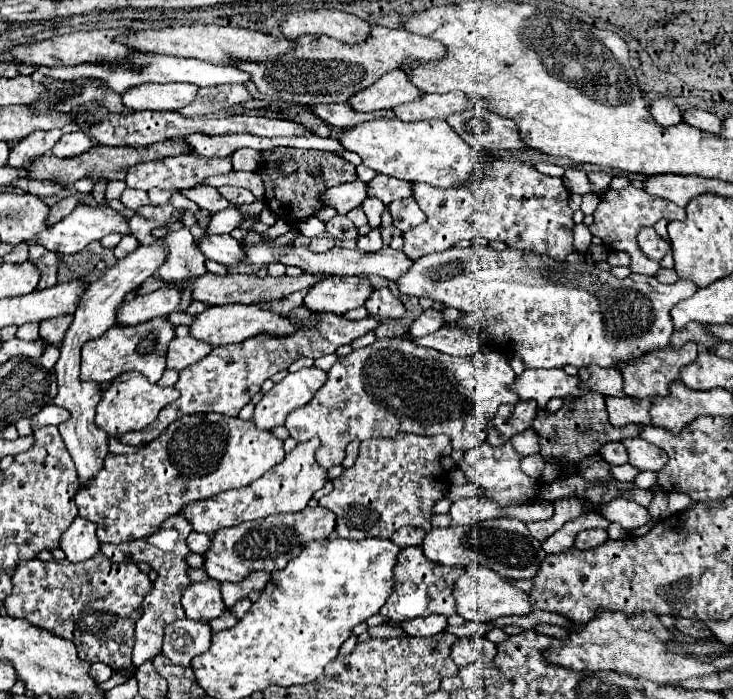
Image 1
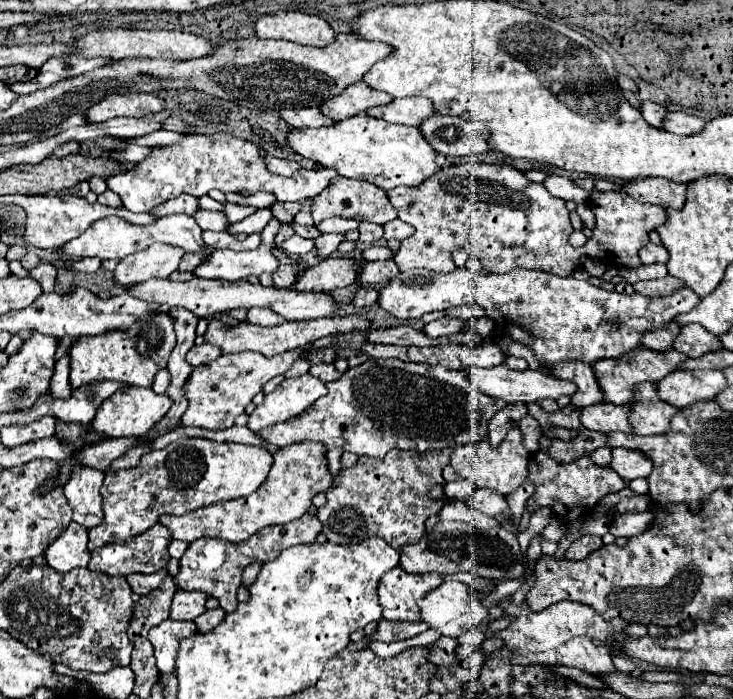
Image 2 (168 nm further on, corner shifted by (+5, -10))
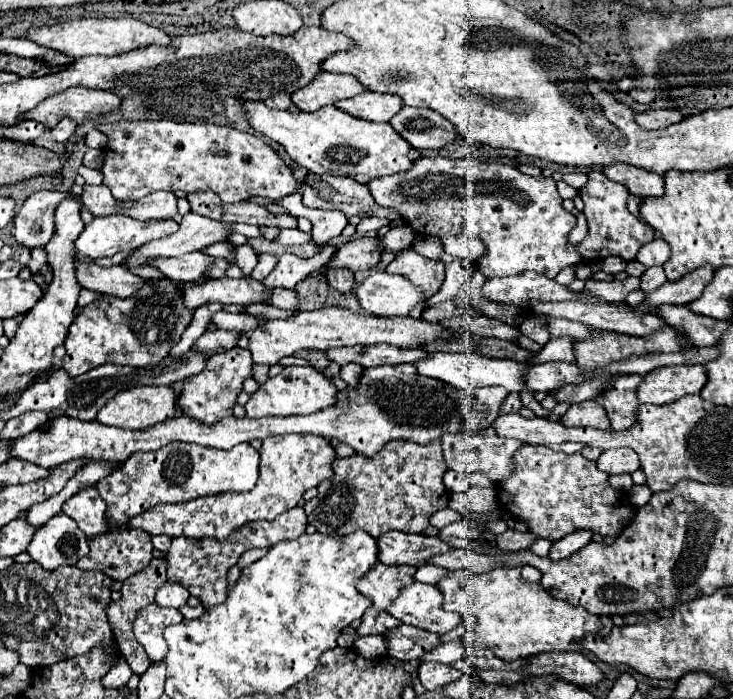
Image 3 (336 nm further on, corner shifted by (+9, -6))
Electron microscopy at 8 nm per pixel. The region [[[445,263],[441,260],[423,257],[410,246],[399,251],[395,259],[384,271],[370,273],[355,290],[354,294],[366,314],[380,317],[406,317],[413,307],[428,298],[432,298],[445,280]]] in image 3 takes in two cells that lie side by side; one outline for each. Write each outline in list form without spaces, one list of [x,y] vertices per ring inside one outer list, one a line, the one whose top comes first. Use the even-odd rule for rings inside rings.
[[[410,246],[399,251],[395,259],[384,271],[392,274],[405,275],[425,292],[426,299],[432,298],[441,288],[445,280],[445,263],[441,260],[423,257]]]
[[[375,271],[354,292],[366,314],[406,317],[413,307],[426,300],[425,292],[405,275]]]

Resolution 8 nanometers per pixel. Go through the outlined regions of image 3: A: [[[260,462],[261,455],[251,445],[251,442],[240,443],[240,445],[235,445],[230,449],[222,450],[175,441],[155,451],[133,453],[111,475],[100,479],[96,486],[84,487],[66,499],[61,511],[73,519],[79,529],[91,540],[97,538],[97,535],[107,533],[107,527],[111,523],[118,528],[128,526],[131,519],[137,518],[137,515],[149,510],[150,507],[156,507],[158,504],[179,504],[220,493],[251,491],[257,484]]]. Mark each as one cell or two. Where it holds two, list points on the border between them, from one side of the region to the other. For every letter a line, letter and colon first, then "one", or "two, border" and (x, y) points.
A: two, border (96, 486), (95, 488), (100, 498), (105, 503), (104, 516), (107, 526)

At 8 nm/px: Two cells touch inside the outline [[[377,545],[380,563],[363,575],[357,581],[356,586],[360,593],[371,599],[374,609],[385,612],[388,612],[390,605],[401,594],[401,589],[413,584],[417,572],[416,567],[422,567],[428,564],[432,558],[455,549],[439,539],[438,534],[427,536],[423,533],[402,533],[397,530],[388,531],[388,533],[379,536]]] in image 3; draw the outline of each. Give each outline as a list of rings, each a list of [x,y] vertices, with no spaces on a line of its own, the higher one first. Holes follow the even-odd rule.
[[[388,531],[377,538],[379,547],[380,563],[388,566],[412,566],[422,567],[436,556],[455,549],[439,539],[438,534],[427,536],[423,533],[402,533],[402,531]]]
[[[378,563],[357,581],[357,589],[371,599],[373,608],[388,612],[390,605],[401,594],[401,589],[415,581],[417,569],[412,566],[388,566]]]

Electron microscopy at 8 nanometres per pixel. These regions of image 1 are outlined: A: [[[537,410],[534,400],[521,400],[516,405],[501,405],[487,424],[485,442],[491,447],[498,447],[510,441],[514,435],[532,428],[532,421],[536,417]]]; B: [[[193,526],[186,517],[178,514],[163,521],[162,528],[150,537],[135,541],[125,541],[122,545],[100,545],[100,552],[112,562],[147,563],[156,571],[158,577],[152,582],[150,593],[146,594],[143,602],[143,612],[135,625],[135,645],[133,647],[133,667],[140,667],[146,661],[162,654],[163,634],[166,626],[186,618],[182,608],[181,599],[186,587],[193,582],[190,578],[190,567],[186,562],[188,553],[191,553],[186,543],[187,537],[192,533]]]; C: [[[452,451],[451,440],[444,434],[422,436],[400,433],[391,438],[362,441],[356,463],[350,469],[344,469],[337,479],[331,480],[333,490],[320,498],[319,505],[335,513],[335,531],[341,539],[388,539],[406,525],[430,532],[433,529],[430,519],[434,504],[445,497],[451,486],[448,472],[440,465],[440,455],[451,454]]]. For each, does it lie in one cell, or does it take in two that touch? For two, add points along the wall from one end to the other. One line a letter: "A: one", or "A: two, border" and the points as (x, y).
A: one
B: one
C: one

